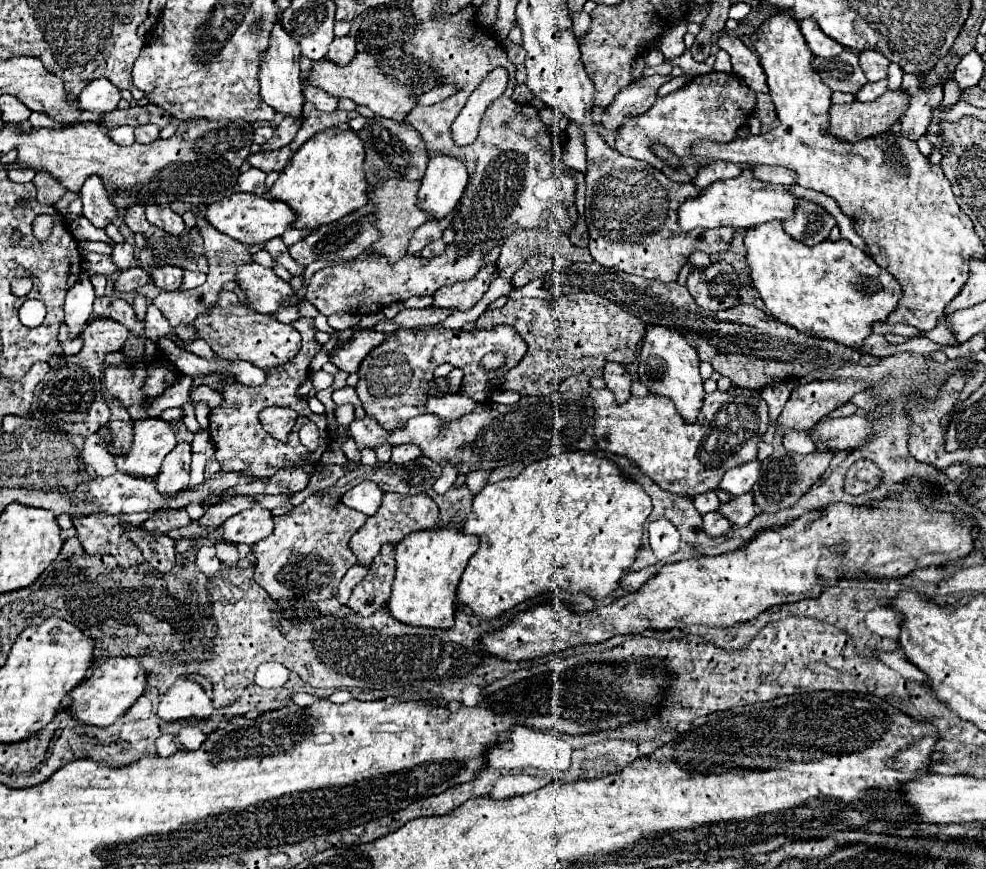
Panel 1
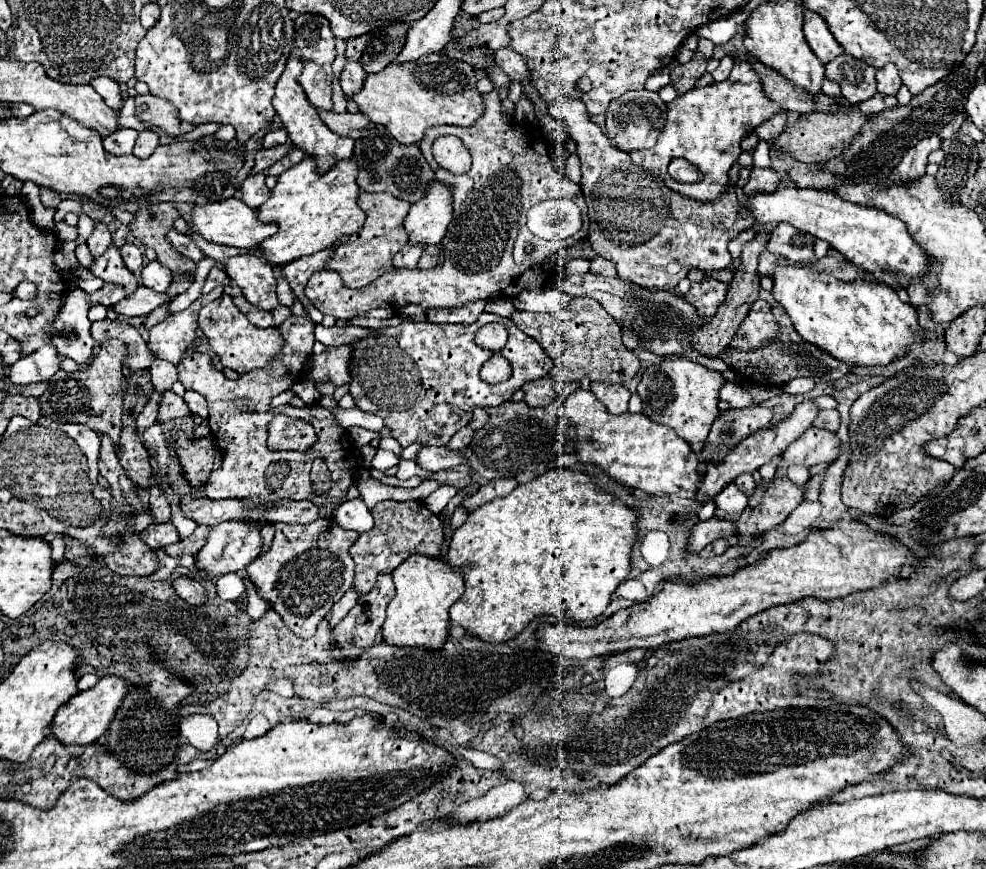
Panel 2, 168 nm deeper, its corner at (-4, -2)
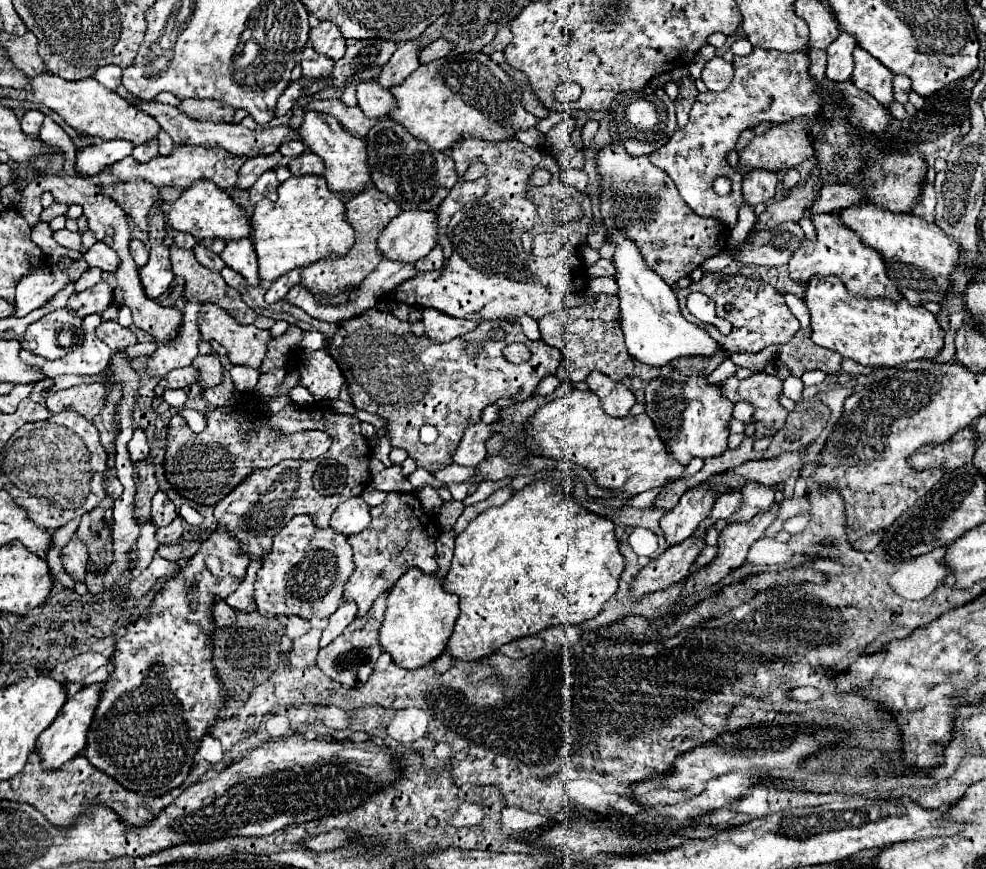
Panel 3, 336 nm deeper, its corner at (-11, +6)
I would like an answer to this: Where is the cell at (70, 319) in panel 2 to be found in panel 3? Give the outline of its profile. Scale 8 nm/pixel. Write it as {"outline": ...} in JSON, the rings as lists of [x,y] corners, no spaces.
{"outline":[[[58,309],[26,329],[22,347],[34,355],[54,361],[74,351],[74,347],[78,347],[82,339],[82,319],[72,315],[72,311],[68,309]]]}

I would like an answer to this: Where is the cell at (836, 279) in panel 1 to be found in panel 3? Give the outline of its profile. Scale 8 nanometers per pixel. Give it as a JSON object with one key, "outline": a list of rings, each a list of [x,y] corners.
{"outline":[[[812,277],[806,285],[804,303],[812,317],[812,341],[860,365],[898,369],[910,361],[934,359],[944,345],[944,331],[928,309],[912,307],[906,299],[888,301],[854,297],[836,277]]]}

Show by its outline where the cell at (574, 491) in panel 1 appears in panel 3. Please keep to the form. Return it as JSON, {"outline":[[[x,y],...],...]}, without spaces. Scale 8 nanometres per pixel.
{"outline":[[[536,481],[514,493],[504,505],[478,515],[464,533],[456,537],[452,567],[442,581],[444,591],[460,599],[460,615],[446,647],[452,659],[478,661],[492,655],[504,643],[536,635],[552,625],[578,625],[596,617],[604,603],[616,593],[624,557],[618,553],[614,523],[588,513],[568,497],[560,499],[556,487],[556,481]]]}

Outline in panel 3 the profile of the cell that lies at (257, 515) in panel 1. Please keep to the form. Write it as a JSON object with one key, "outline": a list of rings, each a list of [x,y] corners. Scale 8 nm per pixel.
{"outline":[[[222,527],[216,529],[200,545],[188,565],[162,585],[142,617],[128,625],[126,635],[116,641],[110,657],[114,669],[104,681],[100,703],[88,729],[84,757],[92,767],[118,781],[124,789],[146,793],[148,797],[162,797],[186,781],[194,765],[198,745],[202,737],[210,733],[210,727],[214,727],[218,711],[228,697],[226,687],[212,665],[212,607],[218,599],[226,601],[226,597],[238,589],[246,569],[248,555],[240,555],[240,543],[228,539],[228,531]]]}

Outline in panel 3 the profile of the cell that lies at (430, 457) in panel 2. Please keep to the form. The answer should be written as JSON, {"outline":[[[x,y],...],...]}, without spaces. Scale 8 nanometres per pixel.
{"outline":[[[478,421],[476,425],[470,425],[464,433],[464,439],[460,441],[458,449],[454,451],[454,463],[464,467],[476,467],[486,457],[486,441],[496,431],[492,425],[486,425],[484,421]]]}

